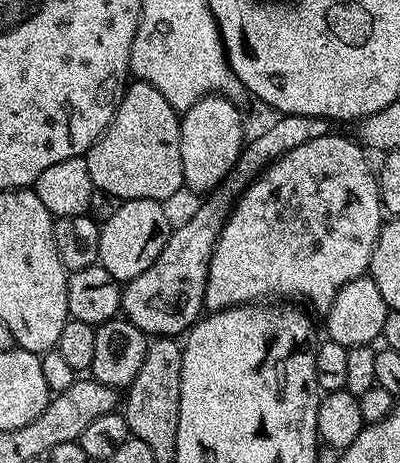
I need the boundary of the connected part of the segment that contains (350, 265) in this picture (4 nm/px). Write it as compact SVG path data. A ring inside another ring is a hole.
M329 134L322 138L314 138L314 142L305 142L302 146L294 146L294 150L279 156L274 163L268 165L246 191L241 194L238 203L232 207L232 213L220 232L218 242L212 248L210 258L210 270L206 282L206 294L204 295L204 306L208 312L220 312L224 308L237 308L240 304L255 304L257 302L268 302L273 298L295 298L303 302L313 313L326 314L338 294L338 290L354 278L365 275L368 263L374 254L374 246L378 242L380 225L382 223L382 205L380 202L380 182L377 173L368 165L365 149L355 139L347 140L344 136Z

